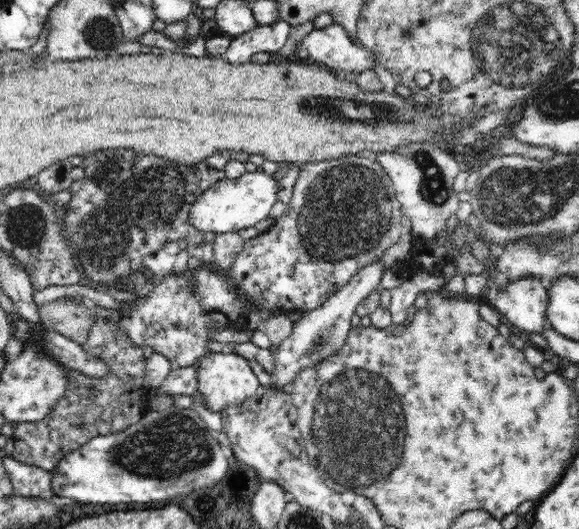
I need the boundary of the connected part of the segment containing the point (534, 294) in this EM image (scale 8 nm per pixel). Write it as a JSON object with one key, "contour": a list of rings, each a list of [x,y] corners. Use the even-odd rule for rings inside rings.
{"contour":[[[524,278],[506,285],[496,293],[494,305],[503,321],[520,332],[545,337],[552,329],[546,307],[548,291],[541,281]]]}

